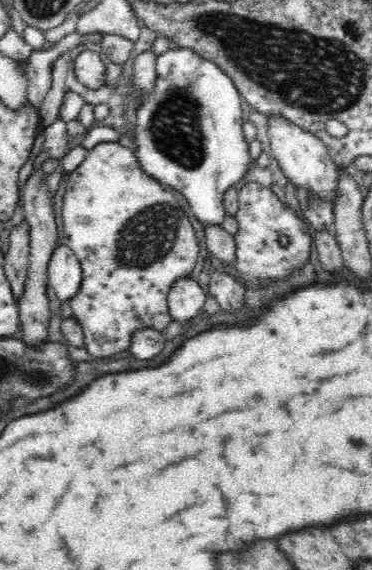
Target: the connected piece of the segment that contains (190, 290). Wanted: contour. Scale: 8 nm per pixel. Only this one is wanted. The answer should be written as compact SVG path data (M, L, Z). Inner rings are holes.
M189 277L175 280L168 292L169 315L182 325L195 318L208 306L207 296L198 282Z

